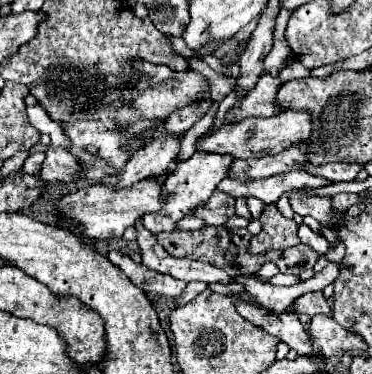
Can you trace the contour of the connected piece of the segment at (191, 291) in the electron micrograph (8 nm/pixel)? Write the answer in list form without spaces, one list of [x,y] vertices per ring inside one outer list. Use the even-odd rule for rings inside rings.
[[[187,283],[187,287],[185,287],[185,293],[181,295],[181,297],[177,297],[177,303],[181,305],[181,303],[187,303],[187,301],[191,301],[193,297],[197,297],[203,289],[207,287],[207,283]]]

